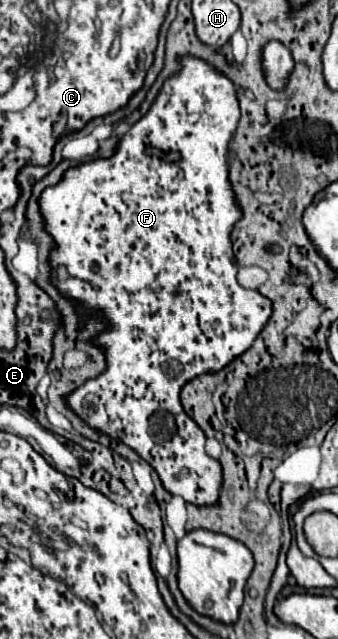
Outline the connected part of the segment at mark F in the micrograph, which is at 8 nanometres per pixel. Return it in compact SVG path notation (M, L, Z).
M186 54L180 58L180 72L176 76L166 78L166 82L162 84L150 110L132 126L132 130L128 134L120 136L116 150L110 158L96 158L92 162L78 164L78 166L66 170L62 180L54 186L48 186L38 198L40 214L44 220L44 230L54 240L54 248L50 250L50 280L52 280L52 284L56 286L56 290L64 298L78 300L76 310L80 312L80 316L86 316L88 312L92 312L92 314L102 312L104 320L108 322L108 326L90 340L90 342L96 342L96 346L106 352L106 370L100 376L86 380L78 390L74 390L68 396L68 406L92 428L96 428L96 430L124 442L132 450L136 450L158 472L164 488L170 494L178 494L186 502L196 504L196 506L210 506L210 504L218 502L218 494L220 494L220 486L222 486L222 466L218 460L214 460L206 454L206 450L204 450L206 436L200 430L200 426L184 412L184 408L180 404L180 390L192 378L206 374L206 372L218 372L218 370L226 368L234 358L244 354L252 346L252 342L256 340L260 330L266 326L268 318L272 316L272 302L256 290L242 288L236 280L238 266L236 266L236 258L232 252L230 234L232 234L234 224L242 218L242 208L238 206L236 194L234 194L230 180L228 180L228 144L234 136L238 120L240 120L240 106L238 106L234 82L226 74L218 72L206 60Z

